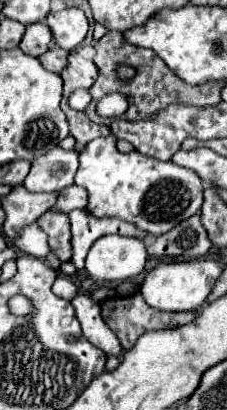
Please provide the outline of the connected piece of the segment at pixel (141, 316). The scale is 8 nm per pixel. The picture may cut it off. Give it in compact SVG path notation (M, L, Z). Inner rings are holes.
M142 294L132 296L114 296L102 302L102 318L110 330L118 336L124 350L130 350L136 340L150 330L166 330L188 324L196 314L176 314L160 312L152 306L146 306Z

